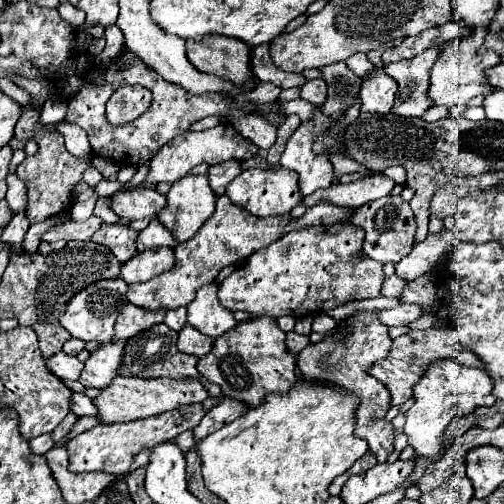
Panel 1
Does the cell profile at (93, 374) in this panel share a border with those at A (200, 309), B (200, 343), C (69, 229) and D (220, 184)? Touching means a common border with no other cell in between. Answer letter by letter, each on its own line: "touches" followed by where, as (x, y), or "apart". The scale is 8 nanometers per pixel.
A: apart
B: apart
C: apart
D: apart

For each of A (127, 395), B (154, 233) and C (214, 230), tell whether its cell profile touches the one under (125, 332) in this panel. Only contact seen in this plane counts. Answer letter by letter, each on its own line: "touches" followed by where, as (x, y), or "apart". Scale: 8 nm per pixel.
A: apart
B: apart
C: touches (147, 309)

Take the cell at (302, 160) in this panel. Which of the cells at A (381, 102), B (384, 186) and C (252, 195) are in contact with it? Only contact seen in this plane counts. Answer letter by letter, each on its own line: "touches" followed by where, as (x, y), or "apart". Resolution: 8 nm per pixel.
A: apart
B: touches (318, 189)
C: touches (297, 176)

